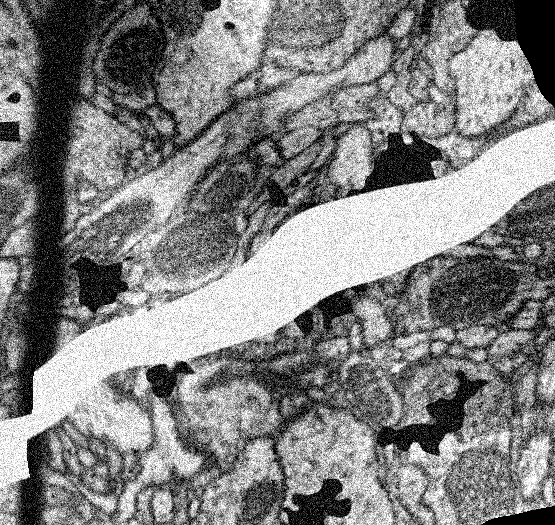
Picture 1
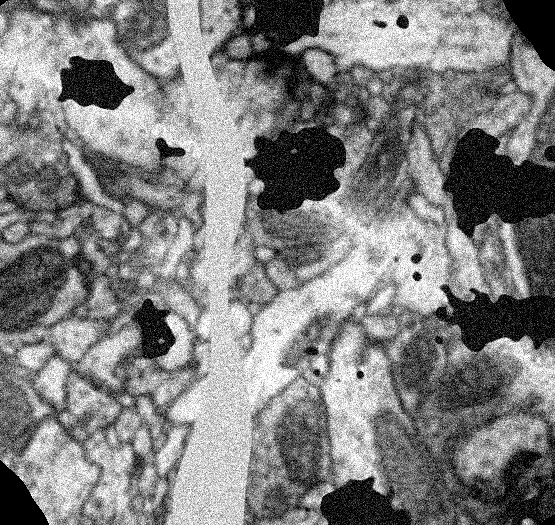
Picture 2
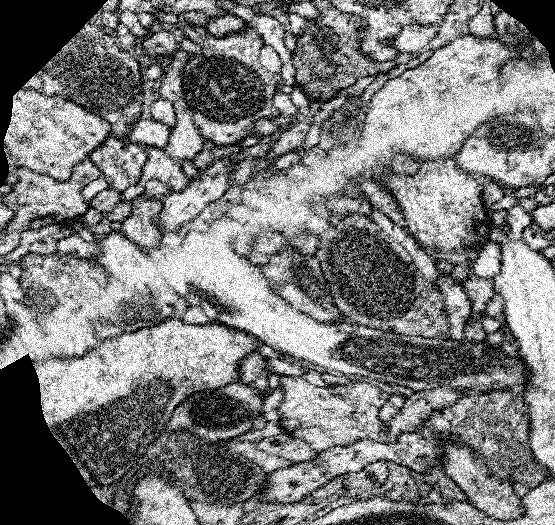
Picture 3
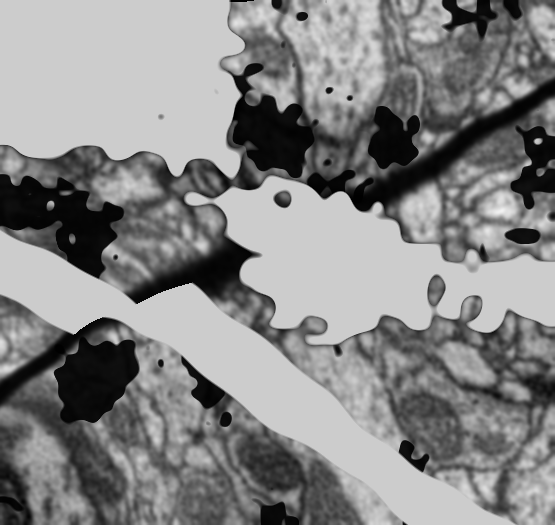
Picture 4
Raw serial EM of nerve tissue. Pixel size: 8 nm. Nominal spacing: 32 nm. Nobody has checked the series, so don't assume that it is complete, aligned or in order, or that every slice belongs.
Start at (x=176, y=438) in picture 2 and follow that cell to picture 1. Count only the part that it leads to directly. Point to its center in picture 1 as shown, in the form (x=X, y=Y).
(x=401, y=25)

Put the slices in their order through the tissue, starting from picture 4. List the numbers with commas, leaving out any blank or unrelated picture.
4, 1, 3, 2

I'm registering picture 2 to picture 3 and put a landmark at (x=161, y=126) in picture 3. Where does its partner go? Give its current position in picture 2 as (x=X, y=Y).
(x=46, y=360)

